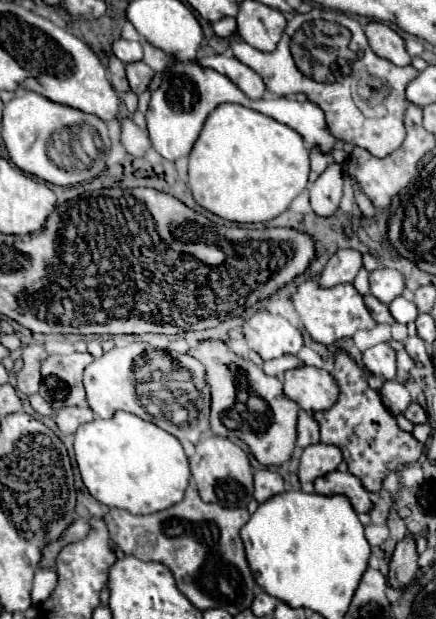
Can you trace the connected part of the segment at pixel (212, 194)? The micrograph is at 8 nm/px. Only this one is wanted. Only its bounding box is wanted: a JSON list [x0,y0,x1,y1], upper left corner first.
[188,104,310,222]

